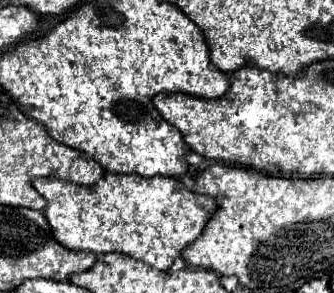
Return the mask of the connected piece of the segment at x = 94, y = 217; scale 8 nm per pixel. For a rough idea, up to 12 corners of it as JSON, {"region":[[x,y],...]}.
{"region":[[173,177],[31,181],[55,241],[169,269],[215,201]]}

